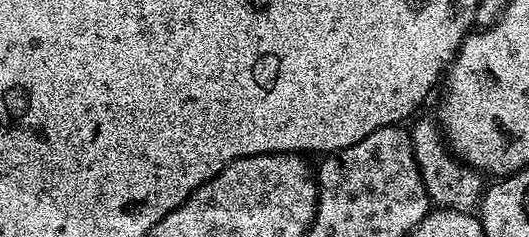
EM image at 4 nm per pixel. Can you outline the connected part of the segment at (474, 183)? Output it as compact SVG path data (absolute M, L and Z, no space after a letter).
M437 120L417 121L413 122L414 129L409 130L410 142L422 182L431 202L440 209L473 210L481 202L484 192L483 174L454 156Z

